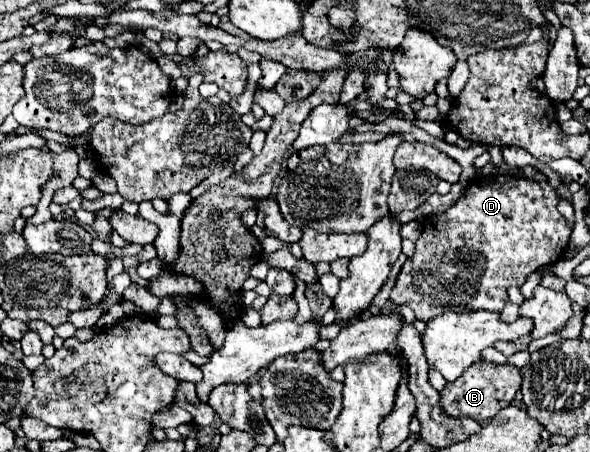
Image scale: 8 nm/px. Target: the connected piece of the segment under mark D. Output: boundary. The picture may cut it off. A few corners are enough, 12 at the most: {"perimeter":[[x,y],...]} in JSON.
{"perimeter":[[478,176],[422,220],[390,300],[502,310],[566,251],[546,182]]}

